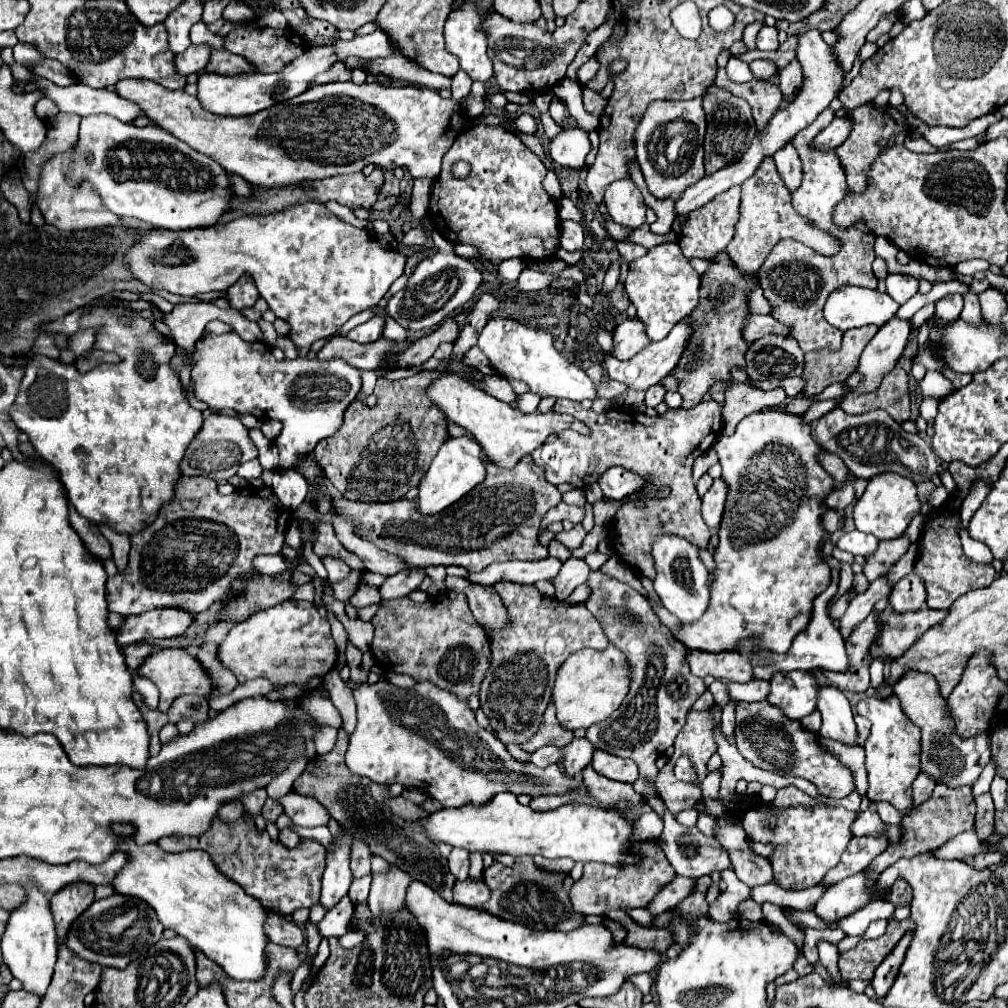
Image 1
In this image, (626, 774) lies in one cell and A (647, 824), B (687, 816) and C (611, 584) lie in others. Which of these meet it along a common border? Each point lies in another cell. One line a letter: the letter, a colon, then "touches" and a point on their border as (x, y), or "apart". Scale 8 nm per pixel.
A: apart
B: apart
C: touches (623, 757)

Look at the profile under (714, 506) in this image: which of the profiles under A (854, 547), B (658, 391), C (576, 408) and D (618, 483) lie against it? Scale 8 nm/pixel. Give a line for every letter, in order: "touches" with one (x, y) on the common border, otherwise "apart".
A: apart
B: apart
C: touches (702, 517)
D: apart

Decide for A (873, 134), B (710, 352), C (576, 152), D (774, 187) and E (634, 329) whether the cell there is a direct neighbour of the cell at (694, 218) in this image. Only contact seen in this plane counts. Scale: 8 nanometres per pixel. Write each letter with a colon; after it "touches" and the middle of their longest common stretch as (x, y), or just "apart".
A: apart
B: touches (716, 255)
C: apart
D: touches (738, 217)
E: apart

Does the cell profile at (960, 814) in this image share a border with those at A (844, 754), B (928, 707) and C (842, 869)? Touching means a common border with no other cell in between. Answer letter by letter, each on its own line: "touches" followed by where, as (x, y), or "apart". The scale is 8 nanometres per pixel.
A: apart
B: touches (952, 787)
C: touches (877, 856)

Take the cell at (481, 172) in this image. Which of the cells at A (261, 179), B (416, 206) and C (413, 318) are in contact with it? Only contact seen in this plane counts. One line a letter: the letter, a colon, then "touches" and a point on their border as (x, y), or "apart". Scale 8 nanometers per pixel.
A: touches (448, 149)
B: touches (429, 197)
C: touches (444, 237)

